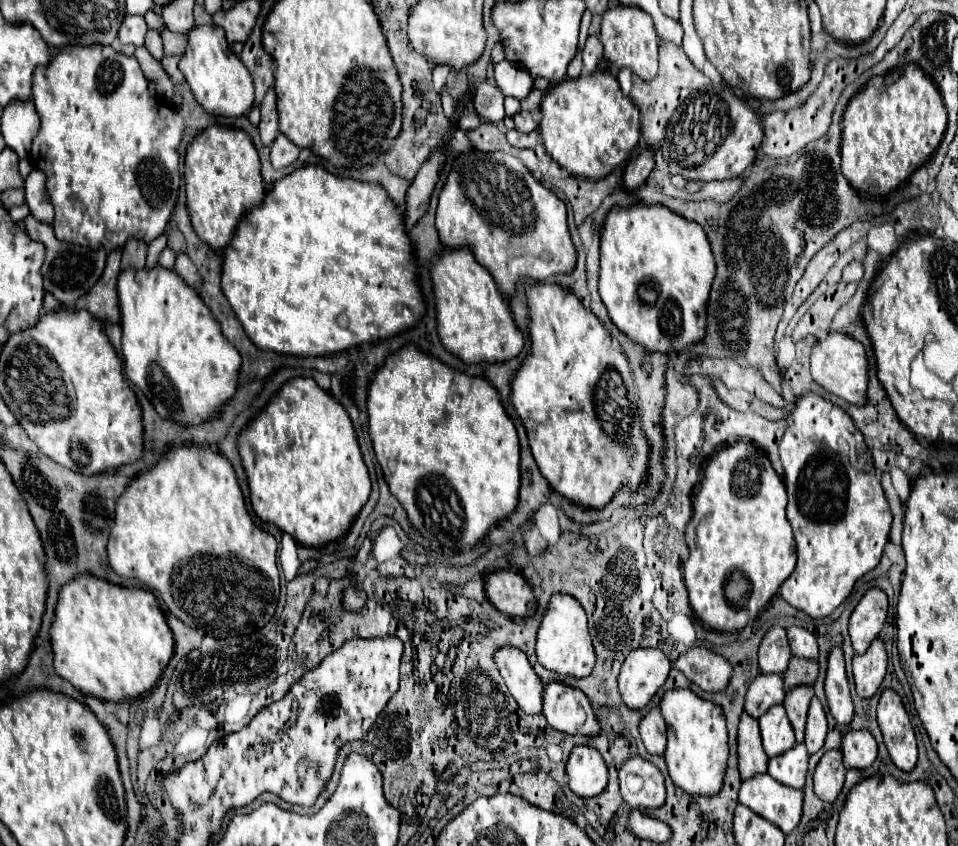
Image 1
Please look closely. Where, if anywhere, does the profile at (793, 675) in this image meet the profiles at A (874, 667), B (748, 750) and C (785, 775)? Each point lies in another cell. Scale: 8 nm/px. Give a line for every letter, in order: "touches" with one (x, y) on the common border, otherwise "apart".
A: apart
B: apart
C: apart

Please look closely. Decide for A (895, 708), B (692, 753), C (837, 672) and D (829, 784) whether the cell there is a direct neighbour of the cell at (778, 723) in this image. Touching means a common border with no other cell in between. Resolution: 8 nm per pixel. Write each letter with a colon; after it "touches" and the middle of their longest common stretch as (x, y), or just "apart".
A: apart
B: apart
C: apart
D: apart

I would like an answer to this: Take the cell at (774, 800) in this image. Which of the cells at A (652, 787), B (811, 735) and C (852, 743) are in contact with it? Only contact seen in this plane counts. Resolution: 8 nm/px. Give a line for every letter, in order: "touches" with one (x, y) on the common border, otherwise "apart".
A: apart
B: apart
C: apart

